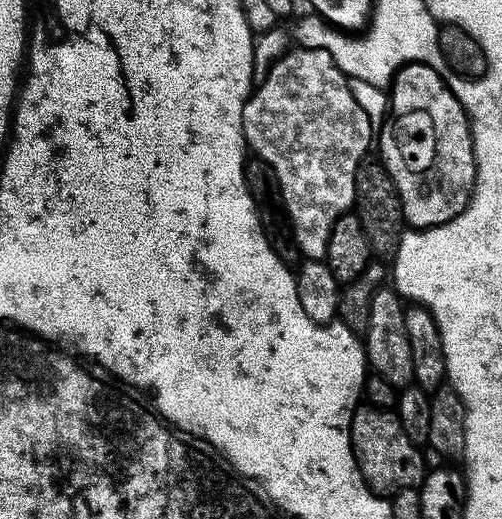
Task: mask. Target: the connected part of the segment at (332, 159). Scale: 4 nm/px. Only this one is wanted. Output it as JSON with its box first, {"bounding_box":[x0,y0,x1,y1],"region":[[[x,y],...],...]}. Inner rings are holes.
{"bounding_box":[244,48,372,260],"region":[[[293,48],[274,62],[266,79],[257,83],[244,108],[244,136],[247,147],[274,173],[277,193],[292,231],[294,245],[306,260],[325,259],[328,236],[338,217],[354,205],[356,172],[367,157],[366,149],[372,146],[370,114],[358,103],[351,79],[332,60],[326,50]]]}

